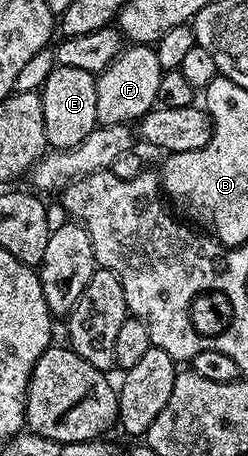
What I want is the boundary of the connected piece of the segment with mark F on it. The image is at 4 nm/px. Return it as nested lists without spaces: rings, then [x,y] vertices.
[[[136,44],[124,47],[119,55],[105,71],[98,73],[95,85],[97,86],[97,118],[99,124],[131,124],[143,119],[146,112],[151,111],[157,104],[157,86],[161,86],[161,78],[165,69],[161,62],[157,62],[154,47],[146,44]]]

